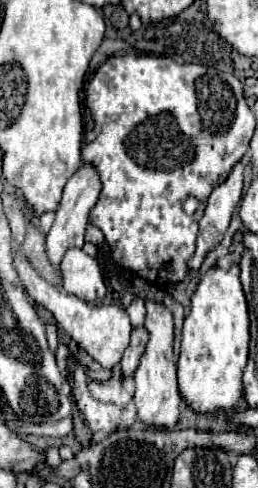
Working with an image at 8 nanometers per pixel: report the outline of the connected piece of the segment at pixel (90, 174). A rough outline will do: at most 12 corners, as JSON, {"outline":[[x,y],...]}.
{"outline":[[91,163],[63,189],[45,247],[59,267],[69,247],[85,245],[89,211],[101,193]]}

